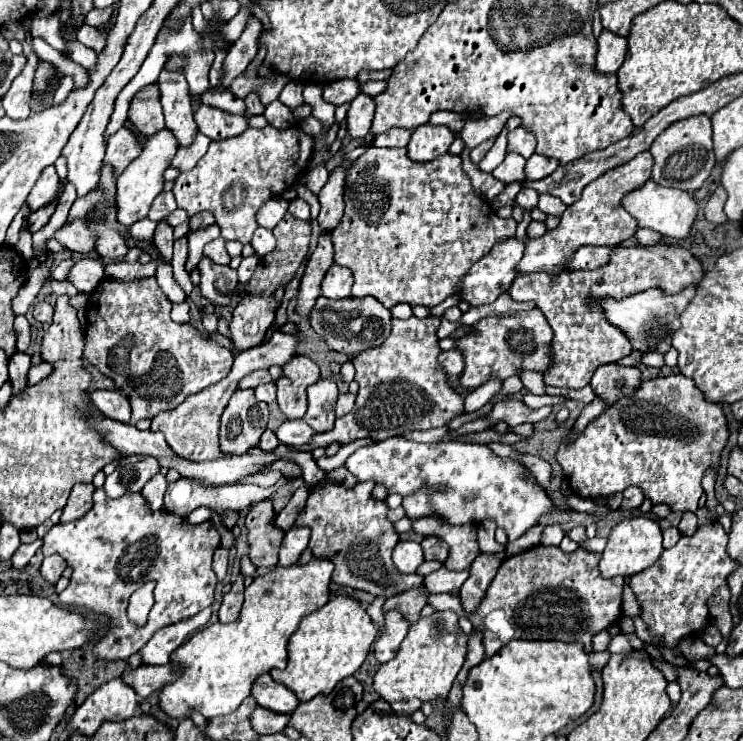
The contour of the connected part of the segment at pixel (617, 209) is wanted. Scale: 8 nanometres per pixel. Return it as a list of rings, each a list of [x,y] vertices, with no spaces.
[[[643,152],[643,154],[637,154],[635,158],[631,158],[631,162],[621,164],[613,170],[607,170],[595,182],[587,184],[581,198],[575,204],[567,206],[567,210],[563,212],[561,222],[555,230],[547,230],[541,238],[529,240],[527,250],[519,262],[519,272],[521,274],[529,274],[529,272],[557,274],[565,268],[573,250],[579,246],[585,246],[585,244],[613,246],[613,244],[619,244],[619,242],[631,238],[635,234],[637,222],[623,210],[621,198],[629,190],[643,186],[643,182],[647,182],[651,178],[651,168],[653,168],[651,152]]]

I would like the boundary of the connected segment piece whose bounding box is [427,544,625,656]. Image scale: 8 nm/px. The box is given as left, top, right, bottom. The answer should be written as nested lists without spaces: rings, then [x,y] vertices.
[[[535,546],[519,556],[507,558],[497,576],[493,578],[491,586],[487,588],[481,604],[477,606],[477,610],[473,610],[471,614],[467,614],[463,610],[461,598],[455,594],[429,594],[427,592],[427,604],[431,604],[433,608],[451,608],[453,612],[459,614],[459,618],[469,618],[471,624],[475,626],[477,632],[483,634],[483,646],[485,646],[485,656],[493,656],[495,652],[501,650],[501,646],[505,644],[501,640],[499,634],[493,634],[489,630],[481,630],[481,618],[485,618],[491,610],[501,608],[501,612],[505,614],[507,624],[513,628],[513,636],[517,634],[517,638],[529,638],[529,640],[563,640],[563,642],[581,642],[583,648],[587,652],[591,652],[591,638],[599,632],[609,628],[615,620],[619,620],[621,614],[621,592],[623,592],[623,582],[625,578],[603,578],[599,572],[599,554],[589,552],[585,548],[577,548],[575,552],[567,554],[563,552],[559,546]]]

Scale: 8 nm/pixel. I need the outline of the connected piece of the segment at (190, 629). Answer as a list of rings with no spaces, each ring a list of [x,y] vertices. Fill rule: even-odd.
[[[205,608],[195,618],[183,620],[179,624],[171,624],[167,628],[161,628],[155,632],[155,636],[139,650],[143,664],[167,664],[173,650],[177,650],[185,638],[197,630],[203,630],[211,618],[213,610]]]

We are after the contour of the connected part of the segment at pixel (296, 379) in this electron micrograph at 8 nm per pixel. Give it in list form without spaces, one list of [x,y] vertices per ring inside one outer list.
[[[295,356],[283,366],[283,376],[277,380],[277,404],[287,420],[299,420],[307,410],[307,388],[319,380],[319,368],[305,356]]]

